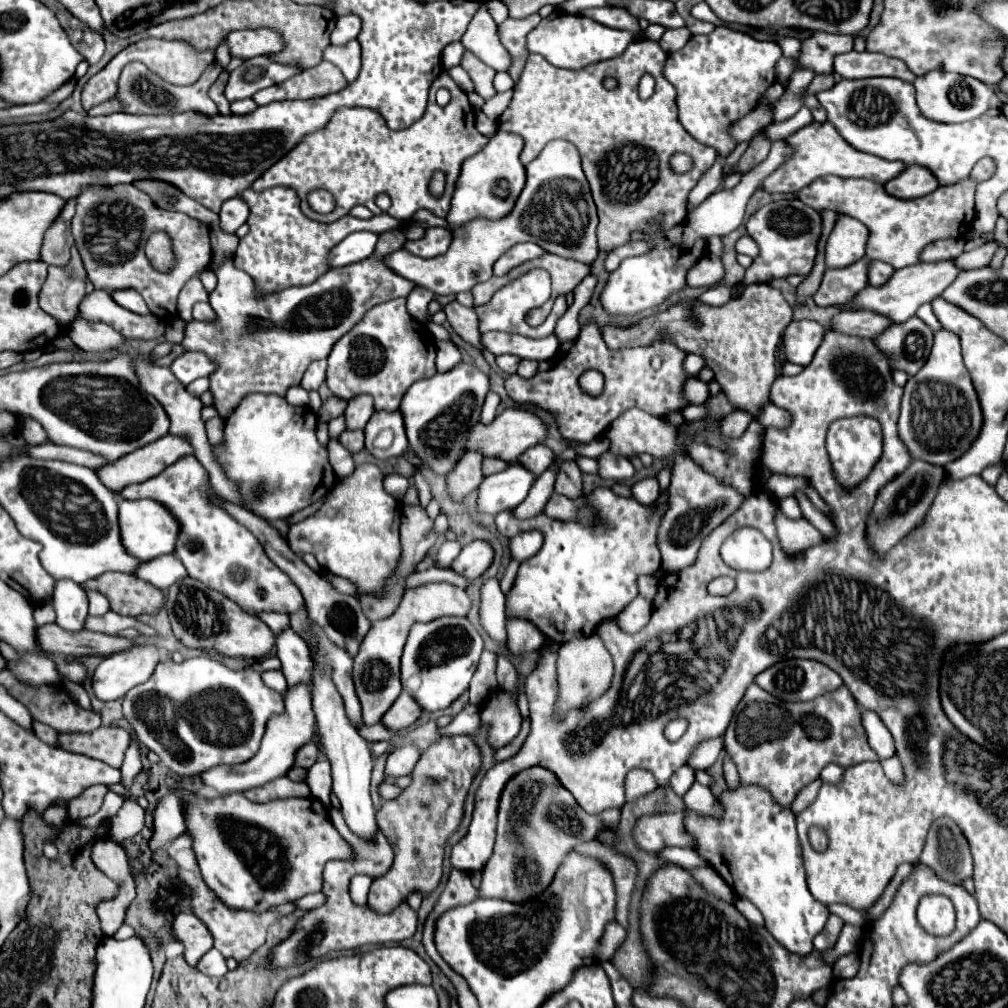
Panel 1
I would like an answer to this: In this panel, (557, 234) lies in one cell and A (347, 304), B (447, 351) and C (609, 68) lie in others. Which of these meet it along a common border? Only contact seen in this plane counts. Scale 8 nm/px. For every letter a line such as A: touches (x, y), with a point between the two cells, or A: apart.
A: touches (393, 270)
B: apart
C: touches (585, 178)

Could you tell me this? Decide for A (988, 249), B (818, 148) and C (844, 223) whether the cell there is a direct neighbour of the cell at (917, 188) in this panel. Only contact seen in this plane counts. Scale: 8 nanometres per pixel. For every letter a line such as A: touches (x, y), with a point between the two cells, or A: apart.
A: apart
B: touches (896, 175)
C: apart

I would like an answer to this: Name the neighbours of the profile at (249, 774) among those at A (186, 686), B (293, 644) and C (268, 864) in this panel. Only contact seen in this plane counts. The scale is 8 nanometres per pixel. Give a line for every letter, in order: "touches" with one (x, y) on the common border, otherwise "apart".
A: touches (259, 745)
B: touches (300, 684)
C: touches (228, 794)

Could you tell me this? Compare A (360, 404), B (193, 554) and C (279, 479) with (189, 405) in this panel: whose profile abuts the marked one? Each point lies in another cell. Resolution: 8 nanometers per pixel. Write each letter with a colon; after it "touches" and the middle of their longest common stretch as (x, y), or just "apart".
A: apart
B: touches (208, 475)
C: touches (228, 476)

